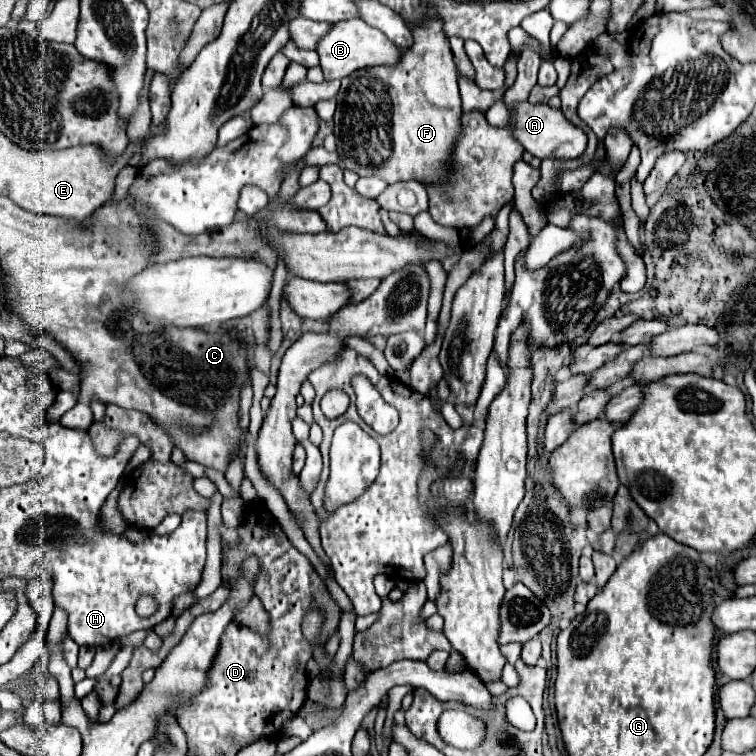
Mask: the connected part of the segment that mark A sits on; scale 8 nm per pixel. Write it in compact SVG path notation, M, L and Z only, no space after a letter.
M498 99L488 111L486 119L492 127L510 127L514 139L524 147L524 151L530 151L534 157L558 157L558 159L576 159L586 149L586 135L582 129L576 129L560 109L552 109L550 105L532 105L530 101L506 105L504 99Z

